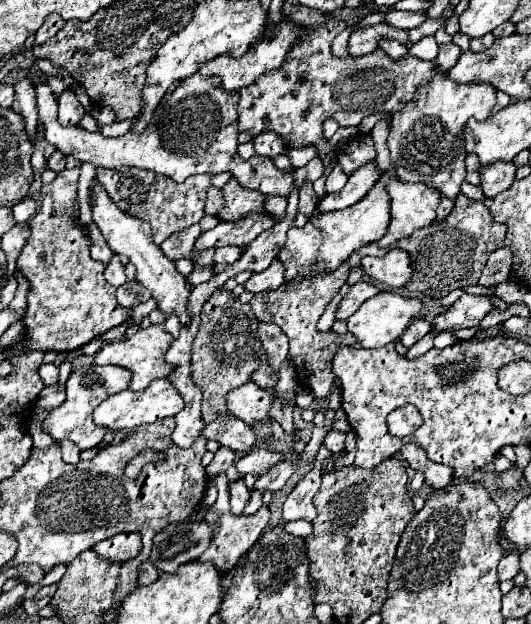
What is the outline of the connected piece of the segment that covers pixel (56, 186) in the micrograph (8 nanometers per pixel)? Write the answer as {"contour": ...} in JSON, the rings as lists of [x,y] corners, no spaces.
{"contour":[[[67,156],[65,170],[59,172],[51,184],[45,184],[41,188],[41,206],[39,206],[37,214],[29,220],[31,238],[27,240],[23,252],[17,260],[17,270],[31,282],[31,290],[29,290],[29,298],[27,298],[29,304],[21,318],[21,322],[25,326],[25,342],[23,342],[25,352],[29,352],[29,350],[49,352],[49,348],[53,348],[53,352],[71,352],[71,350],[81,348],[83,344],[91,342],[93,338],[105,334],[107,330],[123,324],[131,314],[129,308],[123,308],[117,304],[115,286],[111,286],[103,276],[105,264],[95,262],[89,256],[91,240],[85,234],[85,230],[81,228],[77,210],[73,206],[73,202],[77,200],[77,178],[79,178],[81,164],[83,164],[81,160]]]}

